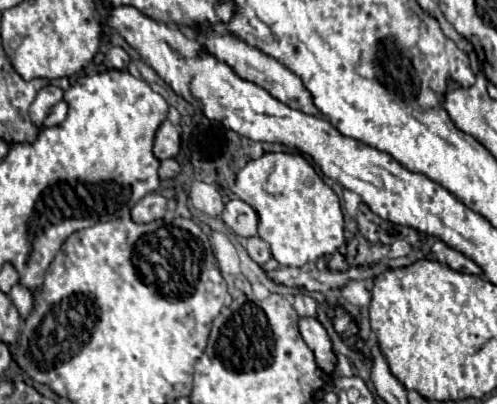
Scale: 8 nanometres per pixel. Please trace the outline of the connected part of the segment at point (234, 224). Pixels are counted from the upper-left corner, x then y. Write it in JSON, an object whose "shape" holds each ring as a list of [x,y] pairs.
{"shape":[[[239,198],[229,200],[225,204],[223,222],[237,236],[249,238],[249,236],[255,236],[257,234],[257,212],[249,204],[245,204],[243,200],[239,200]]]}

